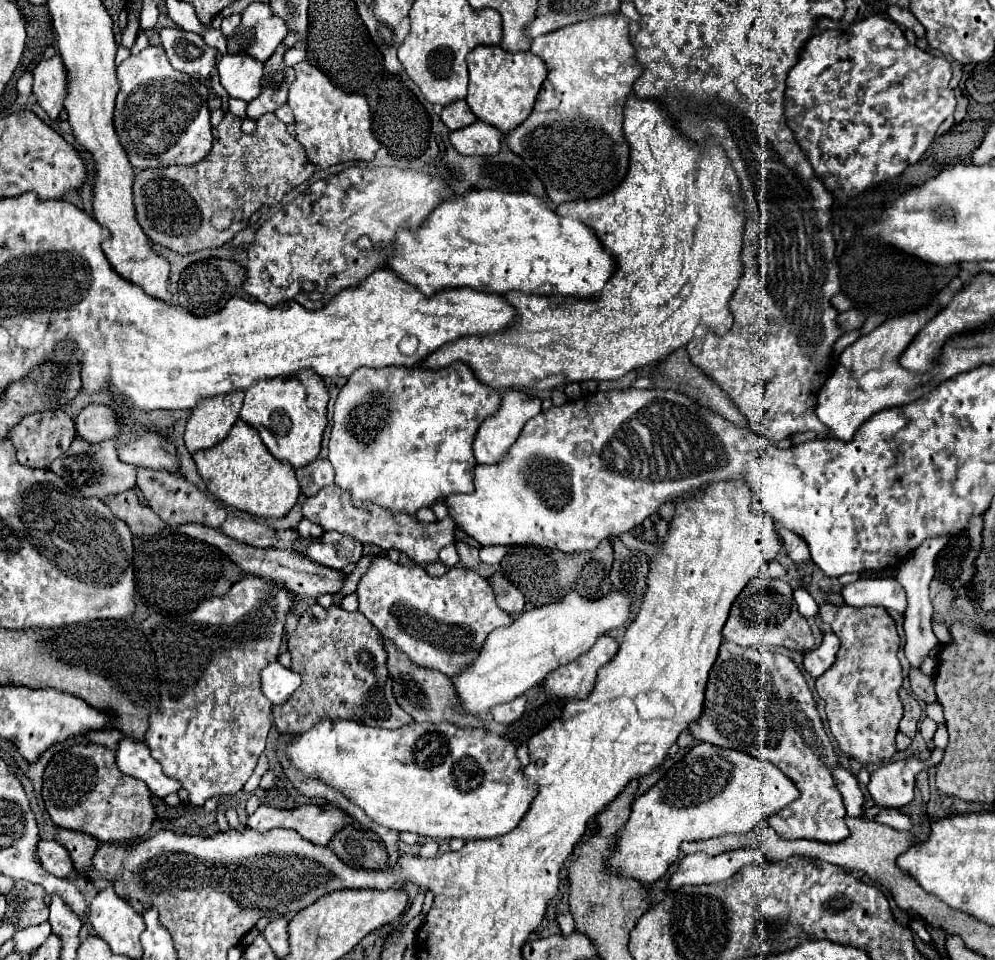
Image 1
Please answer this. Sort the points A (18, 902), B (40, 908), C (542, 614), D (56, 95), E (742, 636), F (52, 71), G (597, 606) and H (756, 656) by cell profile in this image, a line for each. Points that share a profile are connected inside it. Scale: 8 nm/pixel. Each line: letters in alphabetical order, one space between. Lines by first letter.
A B
C G
D F
E
H

